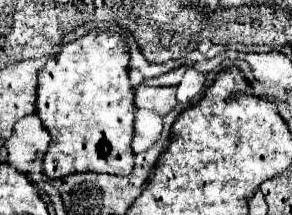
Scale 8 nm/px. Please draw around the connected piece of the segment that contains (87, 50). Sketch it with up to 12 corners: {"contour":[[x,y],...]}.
{"contour":[[94,29],[38,73],[50,179],[128,175],[128,43]]}

